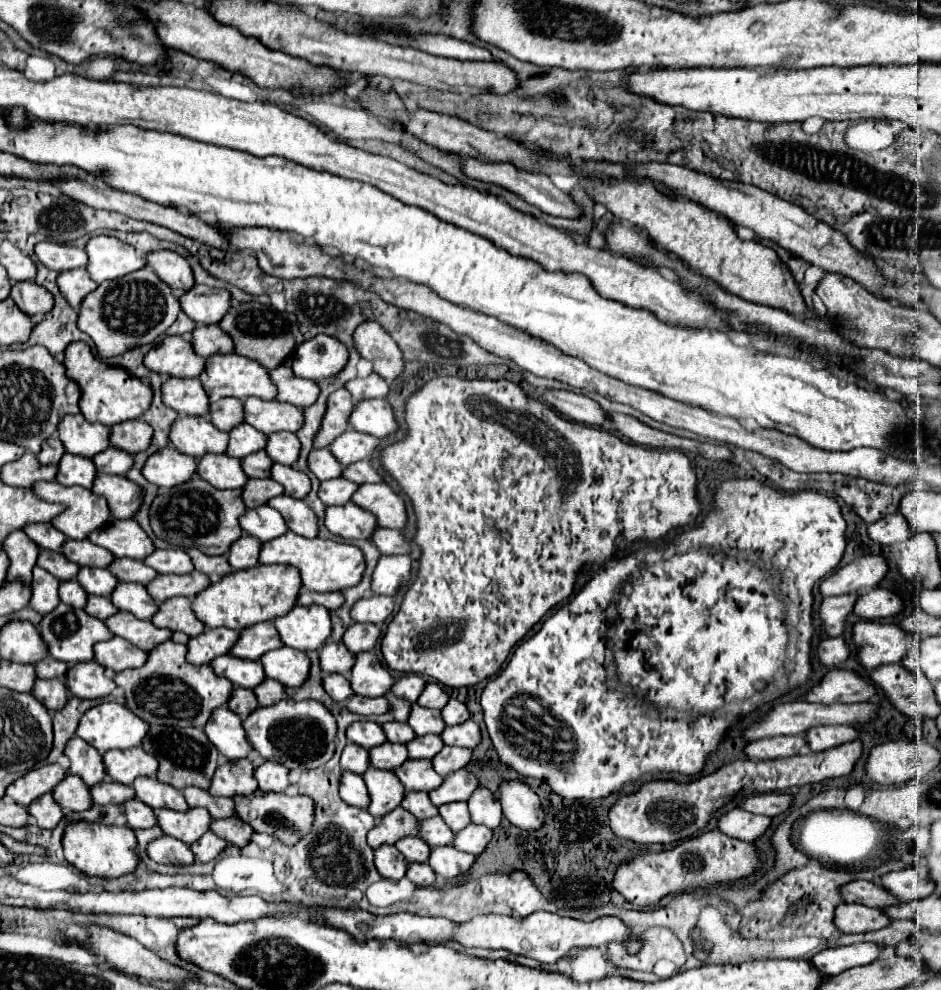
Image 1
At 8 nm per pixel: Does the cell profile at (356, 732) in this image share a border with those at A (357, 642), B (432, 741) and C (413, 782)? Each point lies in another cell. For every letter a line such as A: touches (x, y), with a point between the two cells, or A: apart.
A: apart
B: apart
C: apart

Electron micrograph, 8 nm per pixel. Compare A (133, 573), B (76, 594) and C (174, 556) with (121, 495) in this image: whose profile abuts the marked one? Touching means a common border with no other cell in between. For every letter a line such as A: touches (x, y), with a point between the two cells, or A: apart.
A: apart
B: apart
C: apart

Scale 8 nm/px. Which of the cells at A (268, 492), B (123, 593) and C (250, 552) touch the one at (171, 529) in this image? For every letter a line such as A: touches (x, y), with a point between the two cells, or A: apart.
A: touches (243, 499)
B: apart
C: touches (233, 542)

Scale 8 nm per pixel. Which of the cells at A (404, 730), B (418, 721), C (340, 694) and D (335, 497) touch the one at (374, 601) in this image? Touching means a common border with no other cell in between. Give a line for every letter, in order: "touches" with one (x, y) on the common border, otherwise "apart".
A: apart
B: apart
C: apart
D: apart

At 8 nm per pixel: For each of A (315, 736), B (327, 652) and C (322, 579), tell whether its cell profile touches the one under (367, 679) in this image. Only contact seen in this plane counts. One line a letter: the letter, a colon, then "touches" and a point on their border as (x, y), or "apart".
A: apart
B: touches (352, 665)
C: apart

